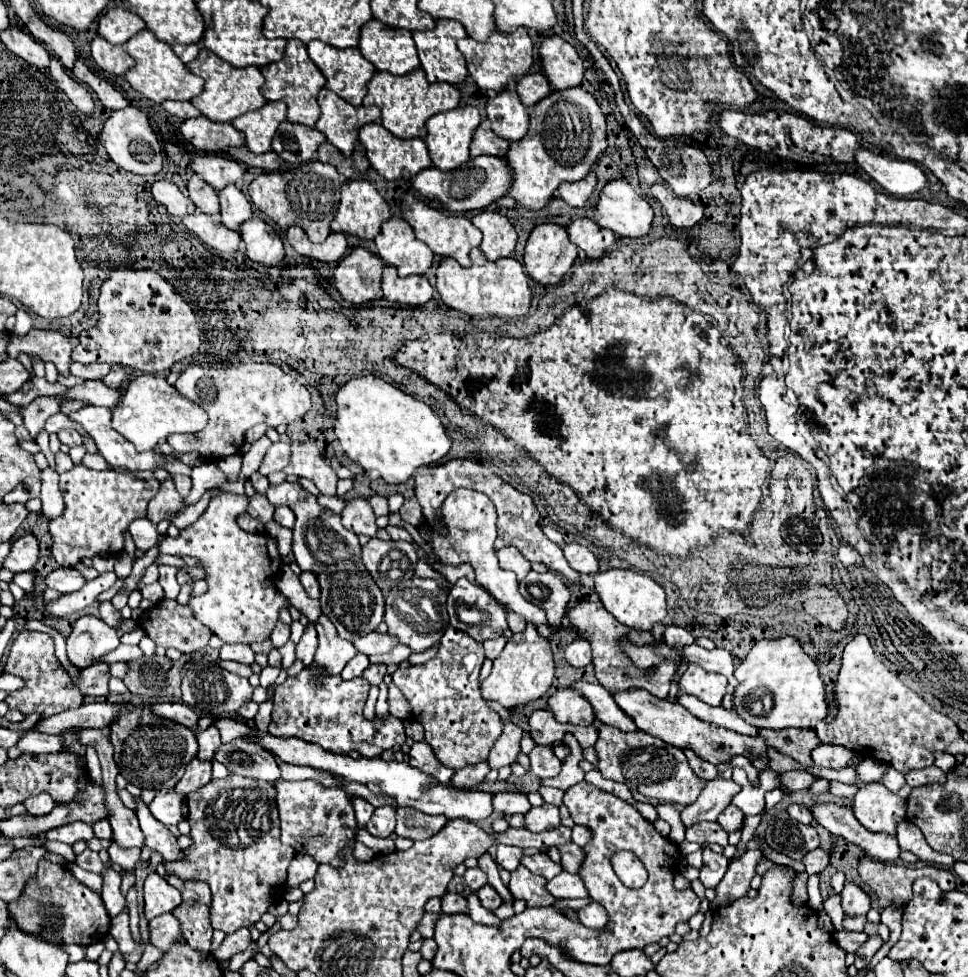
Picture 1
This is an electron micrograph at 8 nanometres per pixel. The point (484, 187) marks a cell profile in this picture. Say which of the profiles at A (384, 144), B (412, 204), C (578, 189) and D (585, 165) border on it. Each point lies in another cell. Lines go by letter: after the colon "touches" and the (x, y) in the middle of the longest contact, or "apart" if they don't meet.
A: touches (420, 172)
B: touches (439, 207)
C: apart
D: touches (512, 171)

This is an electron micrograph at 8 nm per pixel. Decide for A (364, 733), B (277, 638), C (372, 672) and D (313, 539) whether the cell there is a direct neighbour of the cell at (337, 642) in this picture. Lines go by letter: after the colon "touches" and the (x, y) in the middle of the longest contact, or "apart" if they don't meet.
A: touches (324, 679)
B: apart
C: apart
D: touches (335, 628)

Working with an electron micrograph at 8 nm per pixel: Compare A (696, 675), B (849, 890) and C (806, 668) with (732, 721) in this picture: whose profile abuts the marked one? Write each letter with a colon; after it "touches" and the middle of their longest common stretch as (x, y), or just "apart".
A: touches (698, 698)
B: apart
C: touches (743, 719)

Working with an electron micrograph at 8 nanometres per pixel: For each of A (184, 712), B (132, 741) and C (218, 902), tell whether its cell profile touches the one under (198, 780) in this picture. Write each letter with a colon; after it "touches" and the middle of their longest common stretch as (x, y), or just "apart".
A: apart
B: touches (183, 771)
C: touches (198, 788)

